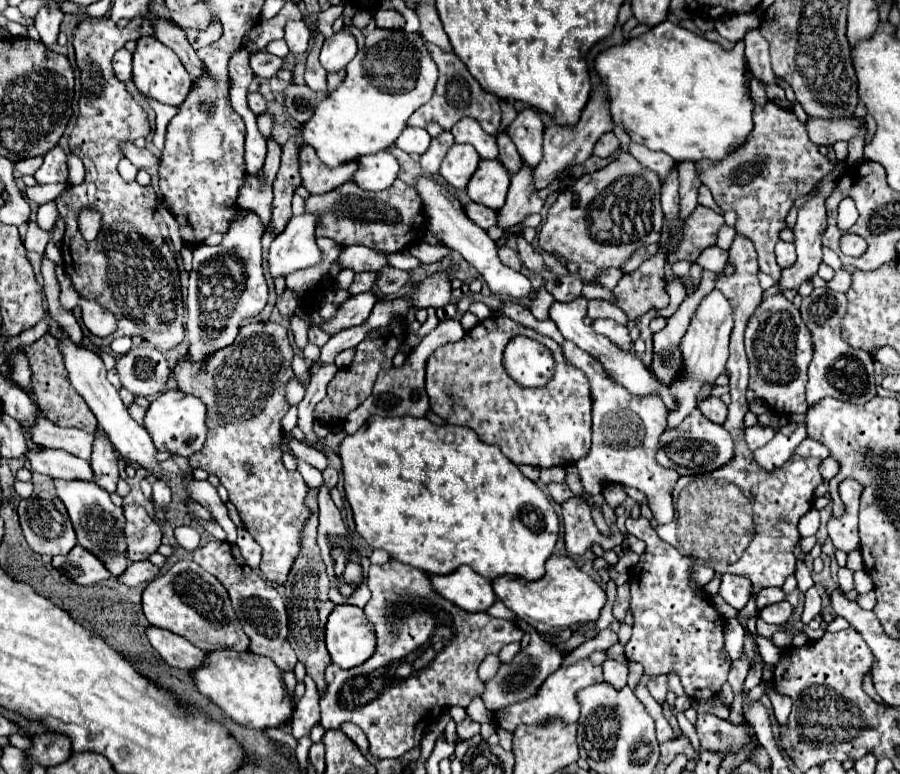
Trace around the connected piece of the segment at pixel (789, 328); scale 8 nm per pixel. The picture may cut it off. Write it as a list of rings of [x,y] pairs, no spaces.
[[[783,294],[765,298],[759,310],[755,310],[747,322],[745,350],[751,364],[749,388],[755,392],[755,396],[767,402],[767,406],[777,414],[805,414],[805,384],[807,368],[813,358],[813,342],[795,304]]]

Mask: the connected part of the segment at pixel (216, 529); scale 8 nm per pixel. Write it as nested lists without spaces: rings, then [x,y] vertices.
[[[196,518],[196,522],[216,540],[226,541],[226,534],[224,530],[216,522]]]

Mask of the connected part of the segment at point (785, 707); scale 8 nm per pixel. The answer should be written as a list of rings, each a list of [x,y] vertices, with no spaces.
[[[769,682],[769,694],[767,696],[769,696],[771,704],[773,704],[773,714],[775,714],[777,722],[783,724],[787,720],[787,714],[791,712],[791,700],[789,698],[783,698],[781,694],[775,694],[771,682]]]

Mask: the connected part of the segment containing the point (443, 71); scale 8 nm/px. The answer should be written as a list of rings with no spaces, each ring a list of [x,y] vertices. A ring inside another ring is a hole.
[[[427,44],[427,48],[431,50],[431,56],[439,66],[439,82],[437,82],[433,98],[425,106],[415,110],[415,114],[409,118],[409,126],[425,128],[431,120],[435,120],[443,130],[451,130],[451,126],[455,122],[459,122],[463,116],[469,116],[469,118],[475,118],[485,132],[495,134],[499,128],[499,122],[501,122],[499,100],[493,94],[487,94],[479,86],[479,82],[475,82],[475,78],[469,74],[469,70],[463,66],[463,62],[453,52],[441,50],[435,44]],[[455,72],[457,72],[457,82],[455,82]]]

